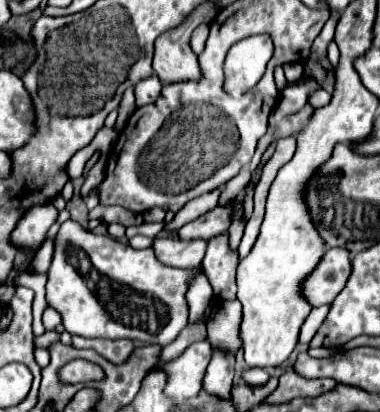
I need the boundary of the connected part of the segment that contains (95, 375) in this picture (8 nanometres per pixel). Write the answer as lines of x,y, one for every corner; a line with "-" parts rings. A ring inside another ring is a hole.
77,359
62,367
59,372
59,379
67,384
97,382
104,380
104,370
100,370
98,364
92,364
92,362
84,359

